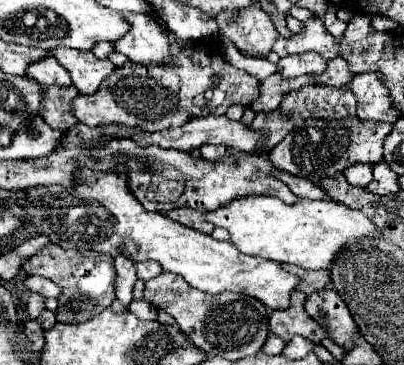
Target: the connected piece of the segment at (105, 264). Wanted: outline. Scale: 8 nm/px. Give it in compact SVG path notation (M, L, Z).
M51 243L49 247L45 247L45 251L39 251L35 259L29 259L23 271L27 275L41 275L53 279L63 289L59 309L55 313L59 323L89 321L93 315L99 315L115 301L115 267L113 257L109 255L85 249L61 249Z

